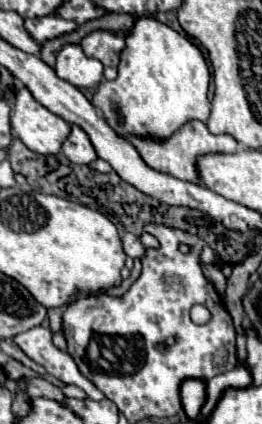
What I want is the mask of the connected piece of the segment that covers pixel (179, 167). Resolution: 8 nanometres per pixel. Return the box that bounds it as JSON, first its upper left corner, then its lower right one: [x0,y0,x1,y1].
[128,120,238,182]

